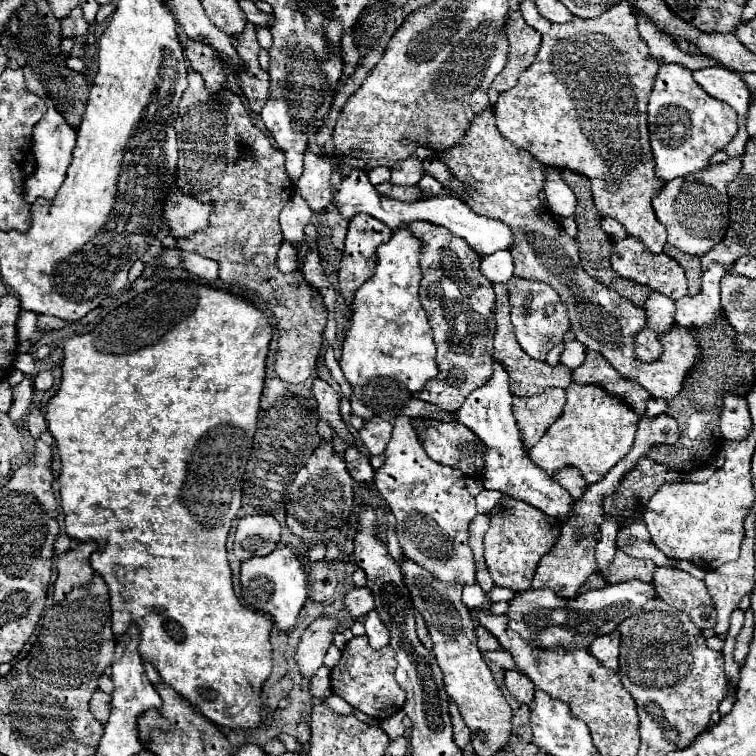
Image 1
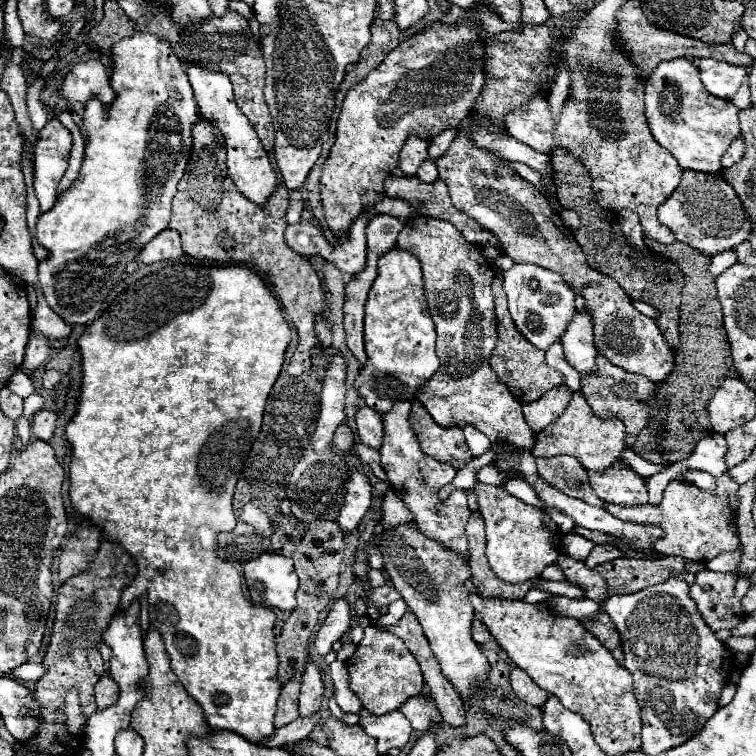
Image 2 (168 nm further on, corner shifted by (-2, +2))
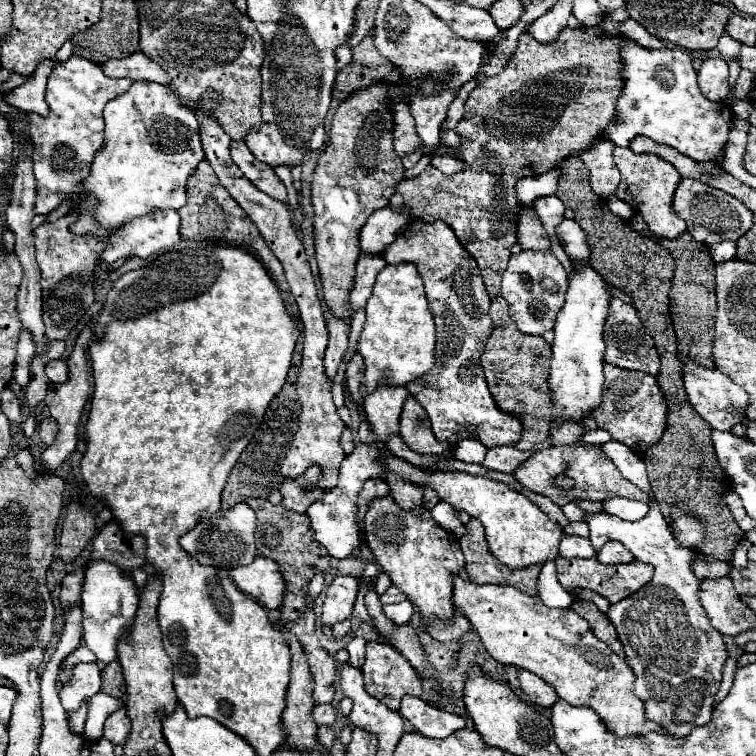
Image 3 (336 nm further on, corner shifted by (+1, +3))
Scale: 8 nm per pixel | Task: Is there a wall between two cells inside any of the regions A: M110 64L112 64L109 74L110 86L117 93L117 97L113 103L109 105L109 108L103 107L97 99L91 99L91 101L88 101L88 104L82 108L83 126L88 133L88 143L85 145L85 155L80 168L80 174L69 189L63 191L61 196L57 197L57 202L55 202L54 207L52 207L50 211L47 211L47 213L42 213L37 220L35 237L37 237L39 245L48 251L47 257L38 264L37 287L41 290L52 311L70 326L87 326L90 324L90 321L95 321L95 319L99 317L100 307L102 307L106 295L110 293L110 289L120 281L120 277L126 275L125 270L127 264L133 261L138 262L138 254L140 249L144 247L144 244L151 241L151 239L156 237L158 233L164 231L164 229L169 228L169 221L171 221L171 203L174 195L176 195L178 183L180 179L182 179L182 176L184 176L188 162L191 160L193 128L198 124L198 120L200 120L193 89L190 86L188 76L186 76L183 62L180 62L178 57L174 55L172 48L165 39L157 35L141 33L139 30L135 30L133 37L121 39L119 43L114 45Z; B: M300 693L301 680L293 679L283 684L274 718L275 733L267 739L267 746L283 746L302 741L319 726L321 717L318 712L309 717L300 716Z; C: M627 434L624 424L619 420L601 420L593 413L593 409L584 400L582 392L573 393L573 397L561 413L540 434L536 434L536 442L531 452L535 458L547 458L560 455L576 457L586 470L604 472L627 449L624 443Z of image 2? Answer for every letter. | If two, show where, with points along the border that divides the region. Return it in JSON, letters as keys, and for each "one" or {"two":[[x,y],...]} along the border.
{"A":"one","B":{"two":[[300,717],[282,727],[275,728]]},"C":"one"}

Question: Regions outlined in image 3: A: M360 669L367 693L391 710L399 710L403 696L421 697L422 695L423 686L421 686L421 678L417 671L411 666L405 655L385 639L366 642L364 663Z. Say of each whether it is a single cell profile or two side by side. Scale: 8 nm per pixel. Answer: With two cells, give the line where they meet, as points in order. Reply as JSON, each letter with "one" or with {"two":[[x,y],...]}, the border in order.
{"A":"one"}

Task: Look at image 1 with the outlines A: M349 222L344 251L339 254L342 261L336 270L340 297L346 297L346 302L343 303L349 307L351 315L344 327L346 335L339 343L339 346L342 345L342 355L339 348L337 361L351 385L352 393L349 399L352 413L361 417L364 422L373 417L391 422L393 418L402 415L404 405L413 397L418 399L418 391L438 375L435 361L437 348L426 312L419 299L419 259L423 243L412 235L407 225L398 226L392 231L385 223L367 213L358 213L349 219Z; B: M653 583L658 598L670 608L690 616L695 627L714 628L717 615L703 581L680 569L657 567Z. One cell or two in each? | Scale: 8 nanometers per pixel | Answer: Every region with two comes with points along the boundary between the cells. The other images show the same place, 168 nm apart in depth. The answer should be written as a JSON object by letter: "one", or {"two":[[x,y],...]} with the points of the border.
{"A":{"two":[[393,231],[389,238],[376,248],[376,259],[370,276],[353,293],[350,306]]},"B":"one"}

